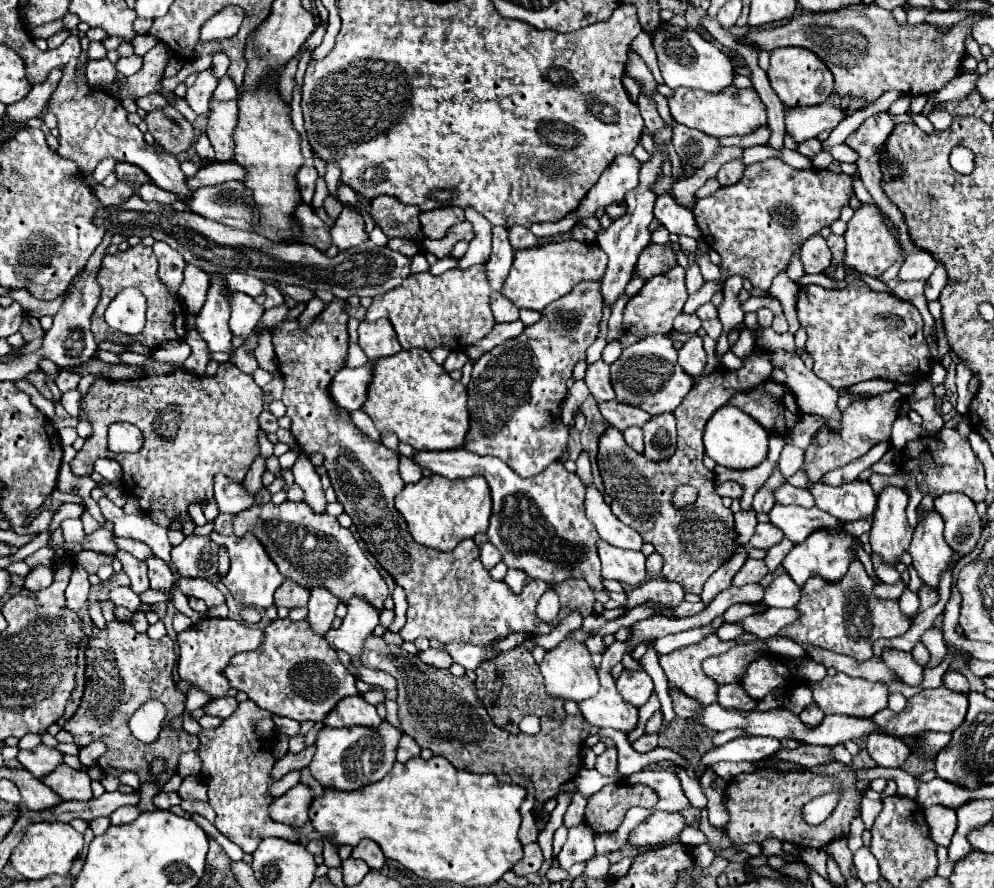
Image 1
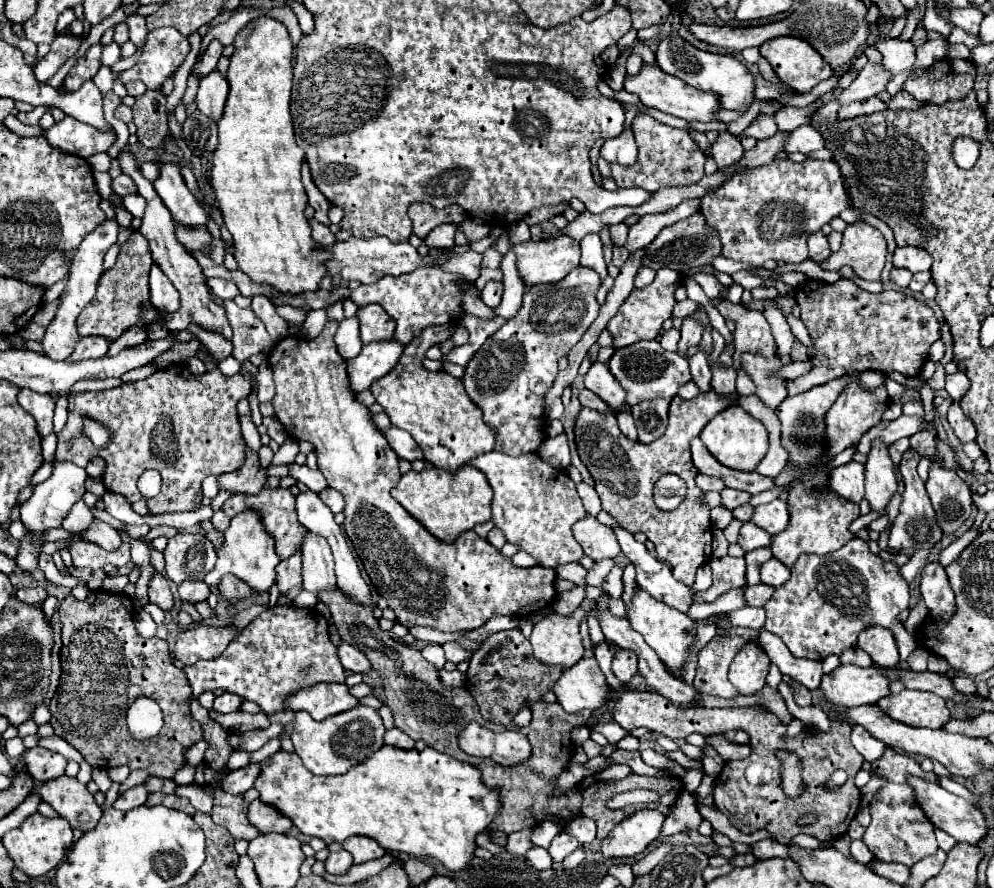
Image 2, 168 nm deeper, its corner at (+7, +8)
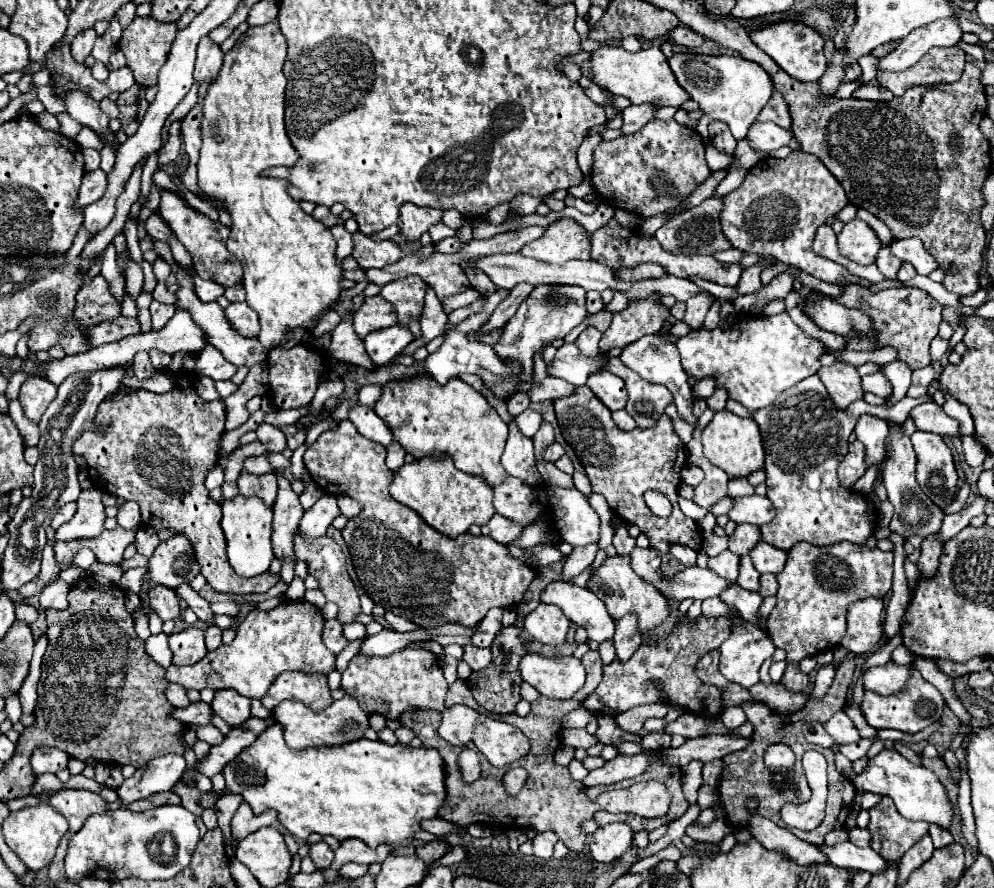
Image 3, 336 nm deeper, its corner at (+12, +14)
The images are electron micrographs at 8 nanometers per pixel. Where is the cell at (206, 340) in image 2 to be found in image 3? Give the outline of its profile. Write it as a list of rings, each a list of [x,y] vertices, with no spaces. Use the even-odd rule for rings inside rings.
[[[206,346],[198,358],[196,358],[196,374],[200,376],[208,376],[214,382],[216,380],[230,380],[236,374],[236,366],[232,366],[230,362],[224,360],[224,356],[214,348],[214,346]]]

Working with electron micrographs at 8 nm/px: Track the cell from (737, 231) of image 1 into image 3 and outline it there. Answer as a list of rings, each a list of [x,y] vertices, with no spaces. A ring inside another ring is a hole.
[[[796,150],[796,152],[790,152],[790,156],[786,160],[776,160],[770,156],[760,160],[748,172],[744,184],[738,190],[724,196],[724,210],[720,214],[720,224],[722,224],[724,236],[730,240],[730,244],[742,252],[774,256],[778,262],[796,266],[802,272],[806,272],[818,280],[830,282],[830,284],[842,284],[842,286],[858,284],[858,286],[870,288],[872,282],[868,282],[866,278],[852,276],[844,266],[840,266],[828,258],[820,258],[812,252],[812,238],[814,238],[816,228],[820,224],[824,224],[830,216],[840,212],[846,204],[848,204],[848,198],[844,194],[844,188],[840,186],[840,182],[836,182],[836,178],[828,172],[828,168],[816,156],[802,154],[800,150]]]

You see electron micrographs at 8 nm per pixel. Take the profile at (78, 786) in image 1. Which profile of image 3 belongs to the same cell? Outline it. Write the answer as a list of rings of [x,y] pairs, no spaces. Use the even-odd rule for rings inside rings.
[[[70,788],[54,792],[50,804],[68,820],[70,834],[76,834],[88,816],[108,810],[106,808],[108,802],[100,794],[88,790],[70,790]]]

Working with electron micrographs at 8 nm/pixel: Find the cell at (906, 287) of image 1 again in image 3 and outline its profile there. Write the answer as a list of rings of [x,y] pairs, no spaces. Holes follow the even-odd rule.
[[[888,246],[880,248],[880,252],[876,256],[876,266],[886,278],[896,278],[896,272],[900,270],[900,264],[902,262],[888,250]]]

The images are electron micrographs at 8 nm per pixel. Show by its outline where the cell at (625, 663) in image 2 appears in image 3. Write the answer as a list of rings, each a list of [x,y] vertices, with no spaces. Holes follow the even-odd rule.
[[[626,614],[624,618],[616,620],[616,634],[614,634],[614,646],[616,656],[624,662],[628,660],[634,650],[642,644],[642,634],[636,630],[636,614]]]

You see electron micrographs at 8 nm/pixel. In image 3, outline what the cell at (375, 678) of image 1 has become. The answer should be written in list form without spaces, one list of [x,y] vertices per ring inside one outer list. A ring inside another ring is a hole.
[[[334,618],[334,620],[324,620],[324,630],[322,630],[322,642],[326,644],[326,648],[330,648],[334,654],[340,654],[348,640],[342,636],[342,624]]]

